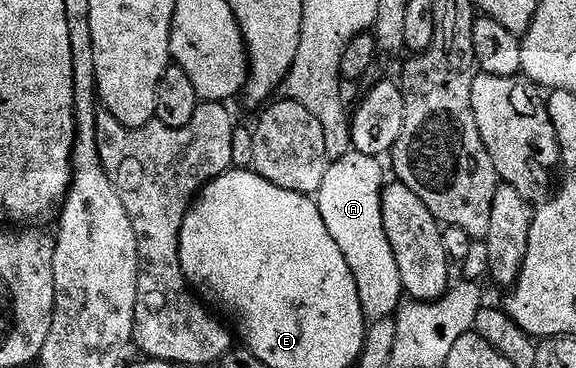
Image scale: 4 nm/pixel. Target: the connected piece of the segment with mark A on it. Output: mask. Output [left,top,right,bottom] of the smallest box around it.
[318,150,406,321]

